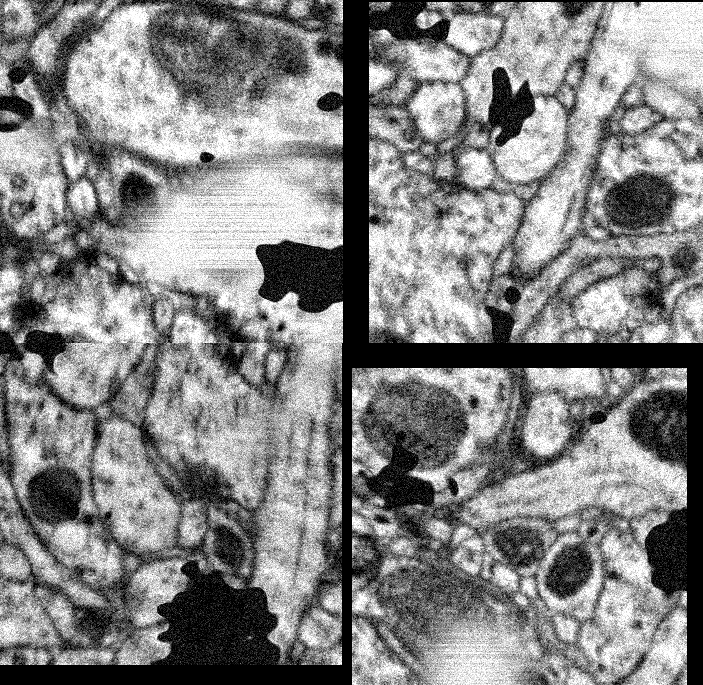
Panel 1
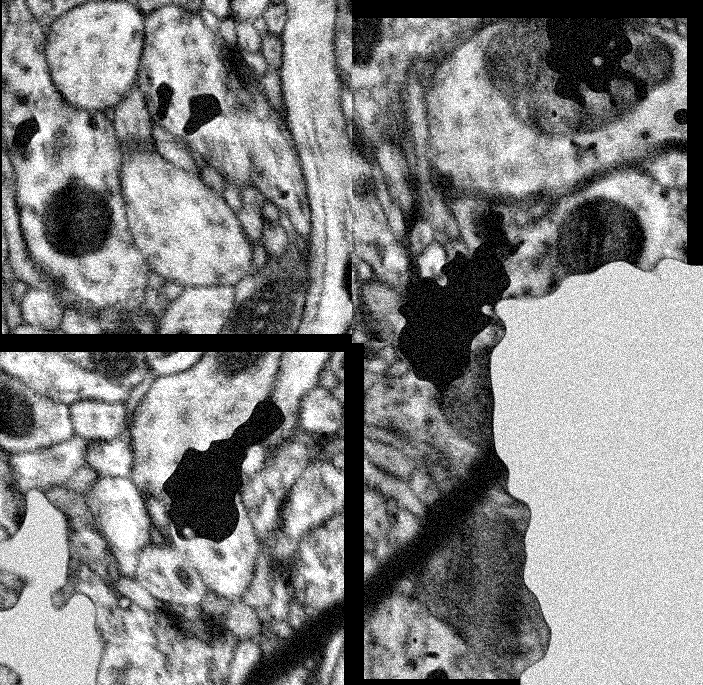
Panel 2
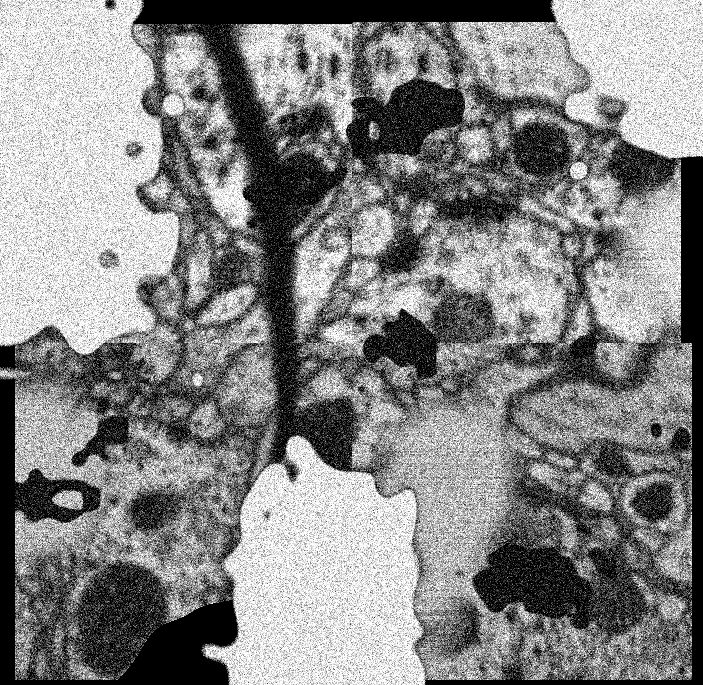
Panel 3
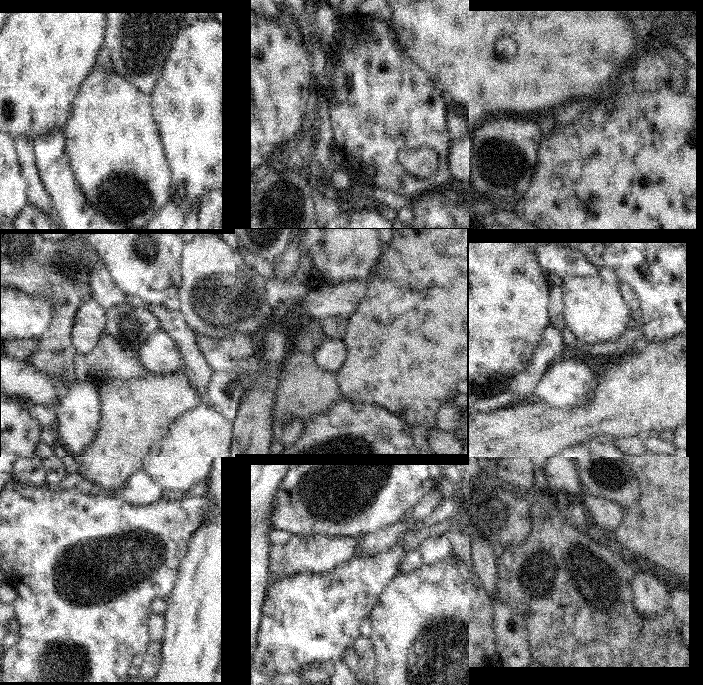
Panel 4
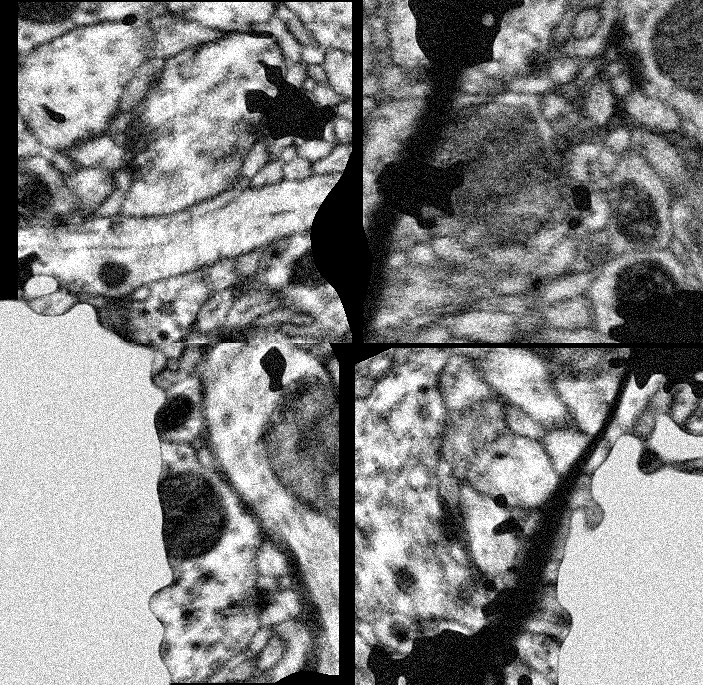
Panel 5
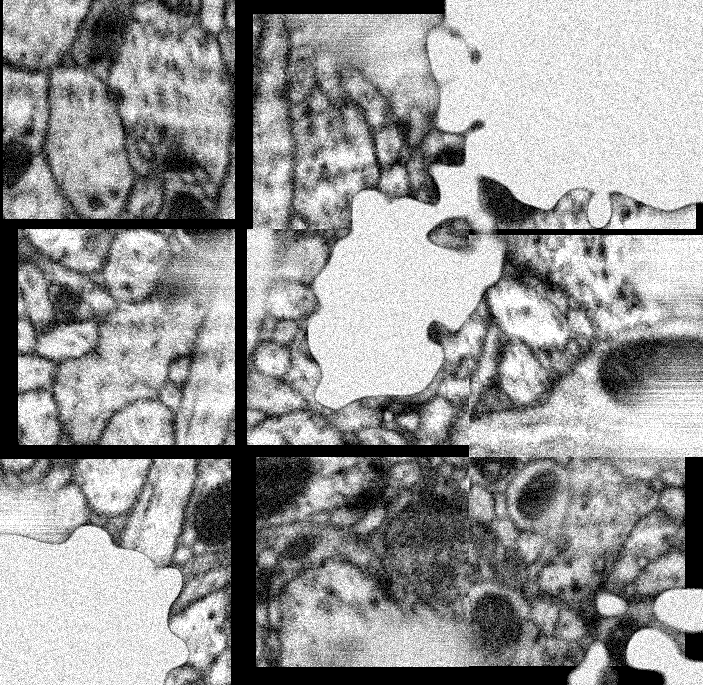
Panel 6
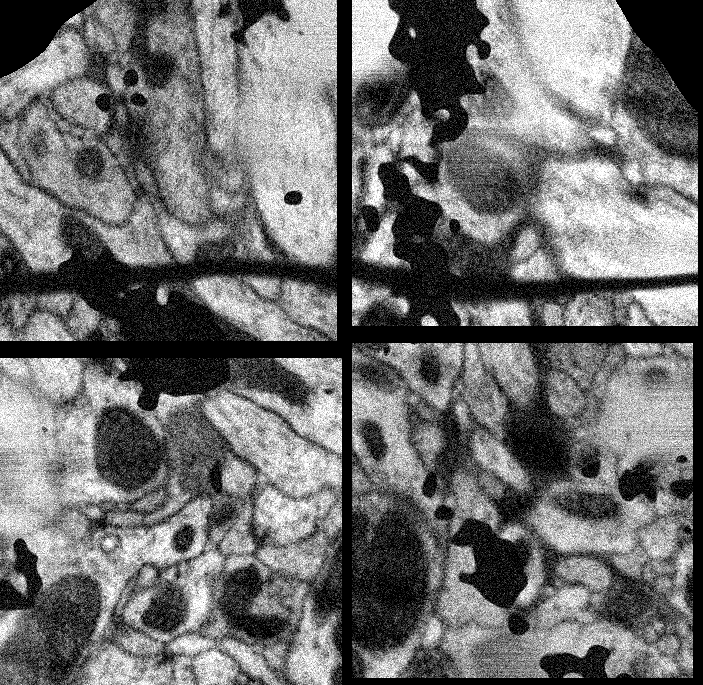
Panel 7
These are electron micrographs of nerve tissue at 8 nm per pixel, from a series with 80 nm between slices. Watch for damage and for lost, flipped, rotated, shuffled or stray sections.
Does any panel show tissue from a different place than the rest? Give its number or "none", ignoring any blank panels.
7

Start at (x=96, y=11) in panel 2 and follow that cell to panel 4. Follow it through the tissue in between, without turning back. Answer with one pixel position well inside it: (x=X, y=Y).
(x=34, y=70)

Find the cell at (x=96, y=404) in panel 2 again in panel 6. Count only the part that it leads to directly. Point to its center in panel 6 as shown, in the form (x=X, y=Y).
(x=68, y=339)

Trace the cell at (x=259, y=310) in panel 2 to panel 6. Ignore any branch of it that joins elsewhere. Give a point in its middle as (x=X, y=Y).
(x=135, y=344)

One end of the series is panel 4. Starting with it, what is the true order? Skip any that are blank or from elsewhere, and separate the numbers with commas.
4, 3, 6, 1, 5, 2

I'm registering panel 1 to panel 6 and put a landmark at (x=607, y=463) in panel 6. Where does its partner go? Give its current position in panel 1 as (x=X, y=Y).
(x=634, y=547)

